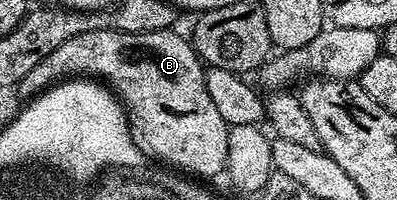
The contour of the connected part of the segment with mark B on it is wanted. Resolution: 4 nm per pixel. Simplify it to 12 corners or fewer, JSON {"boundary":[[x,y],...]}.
{"boundary":[[178,30],[81,32],[16,85],[101,78],[135,144],[223,175],[230,128]]}

